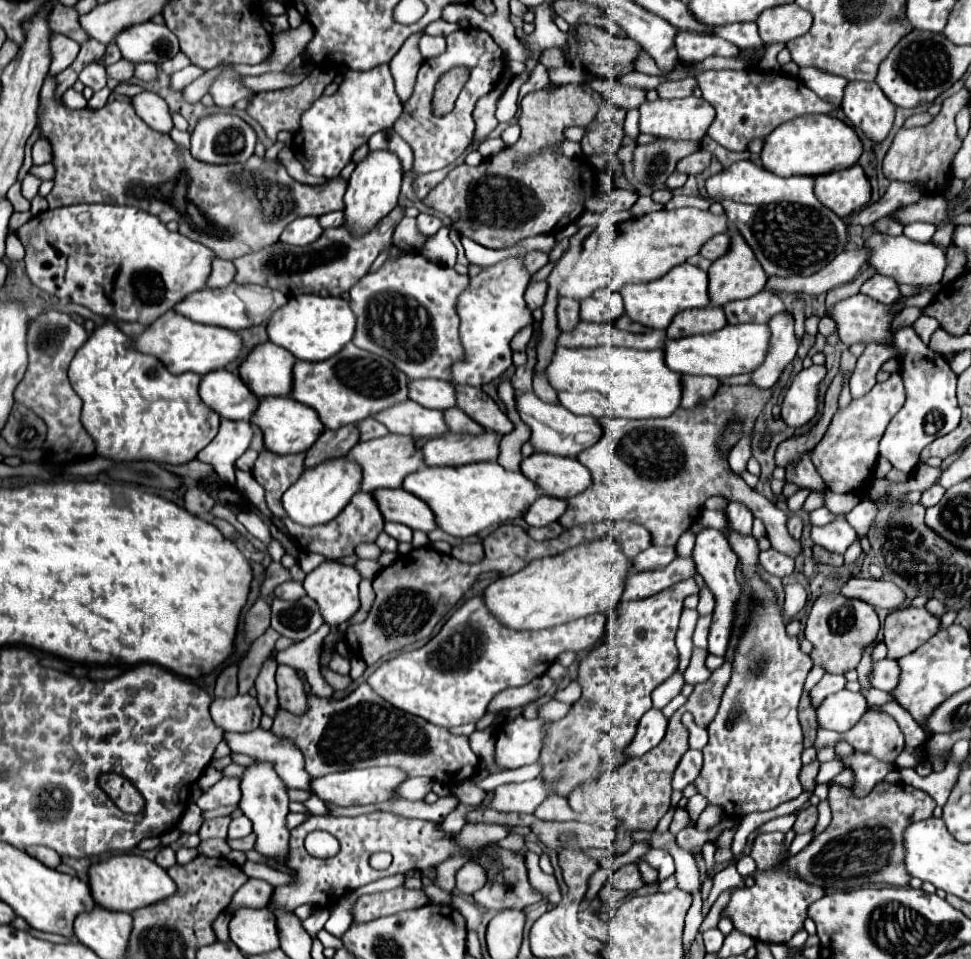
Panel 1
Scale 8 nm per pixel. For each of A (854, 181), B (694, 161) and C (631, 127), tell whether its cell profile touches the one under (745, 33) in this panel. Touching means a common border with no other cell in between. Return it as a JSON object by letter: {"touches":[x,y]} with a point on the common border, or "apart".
{"A":"apart","B":"apart","C":"apart"}

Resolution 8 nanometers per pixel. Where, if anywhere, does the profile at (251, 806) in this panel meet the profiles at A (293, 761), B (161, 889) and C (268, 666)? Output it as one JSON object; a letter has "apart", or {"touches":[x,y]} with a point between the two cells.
{"A":{"touches":[275,769]},"B":"apart","C":"apart"}

